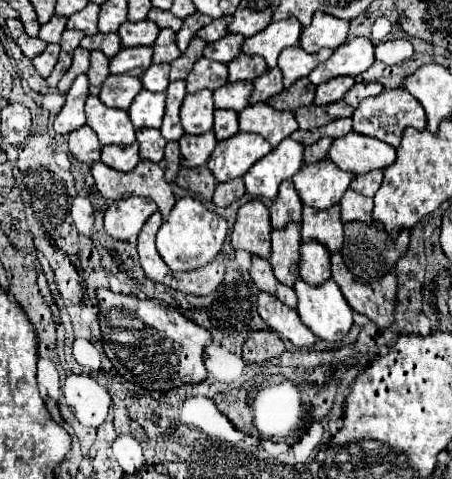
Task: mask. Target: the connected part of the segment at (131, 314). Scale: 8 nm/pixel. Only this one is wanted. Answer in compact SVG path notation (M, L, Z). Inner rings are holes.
M100 288L100 330L104 352L112 360L118 374L146 390L168 392L184 384L198 384L206 380L204 348L212 342L206 328L192 324L180 312L164 302L140 300L138 296L114 294Z

